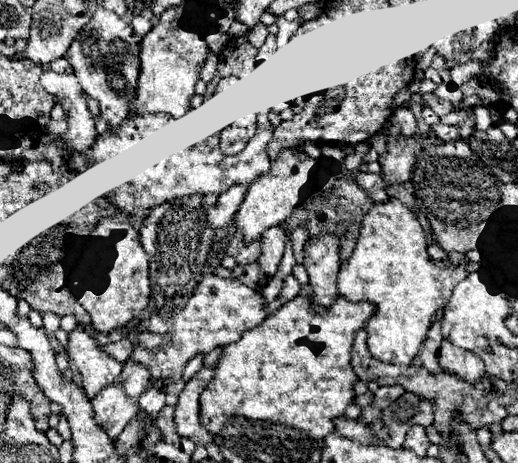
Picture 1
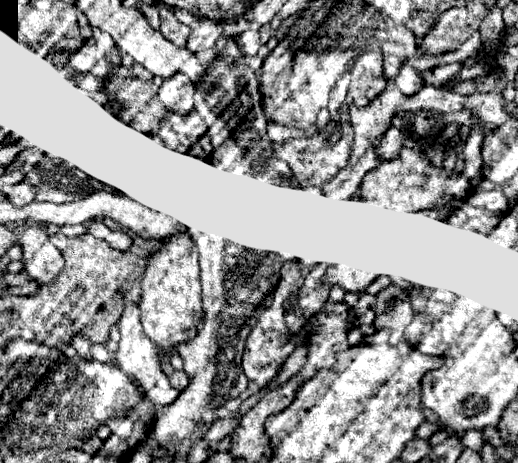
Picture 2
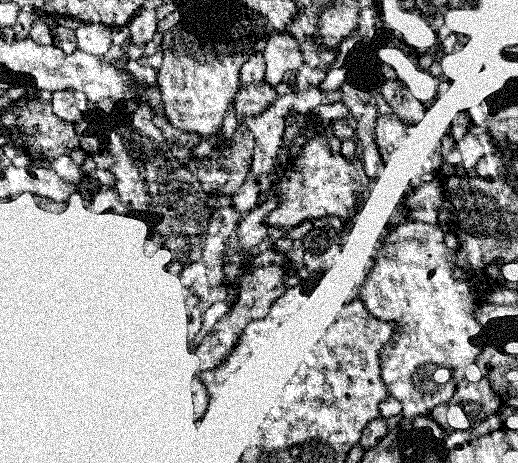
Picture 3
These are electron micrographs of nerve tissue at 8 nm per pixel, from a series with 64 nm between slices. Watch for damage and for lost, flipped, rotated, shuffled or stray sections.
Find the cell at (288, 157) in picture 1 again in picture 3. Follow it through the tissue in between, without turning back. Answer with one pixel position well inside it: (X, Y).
(318, 184)

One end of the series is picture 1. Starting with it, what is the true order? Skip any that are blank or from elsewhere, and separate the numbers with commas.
1, 2, 3

